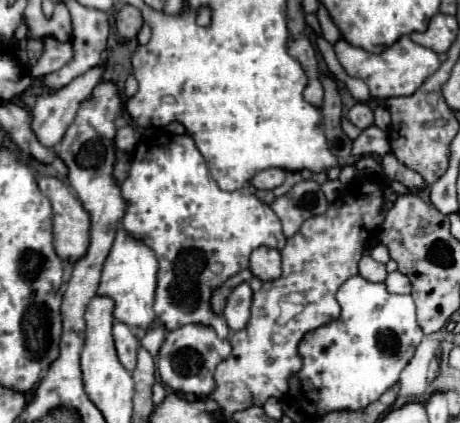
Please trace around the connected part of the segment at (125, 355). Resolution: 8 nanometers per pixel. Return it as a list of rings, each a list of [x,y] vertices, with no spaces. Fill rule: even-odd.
[[[119,321],[113,323],[113,339],[115,339],[115,349],[117,349],[117,357],[121,365],[127,371],[133,371],[137,363],[139,339],[131,333],[131,329],[125,323],[119,323]]]

